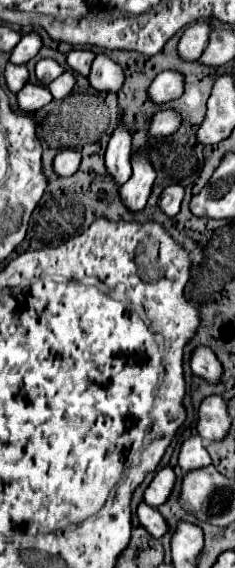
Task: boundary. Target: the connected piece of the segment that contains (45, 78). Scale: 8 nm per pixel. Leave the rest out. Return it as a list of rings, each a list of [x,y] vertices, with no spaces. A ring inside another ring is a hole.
[[[40,60],[36,64],[36,76],[42,84],[50,84],[64,72],[64,66],[60,66],[56,60]]]

